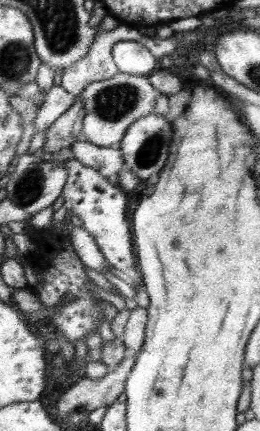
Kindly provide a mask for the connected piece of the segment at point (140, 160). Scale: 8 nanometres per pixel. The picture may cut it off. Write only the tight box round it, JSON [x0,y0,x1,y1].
[118,112,172,181]

